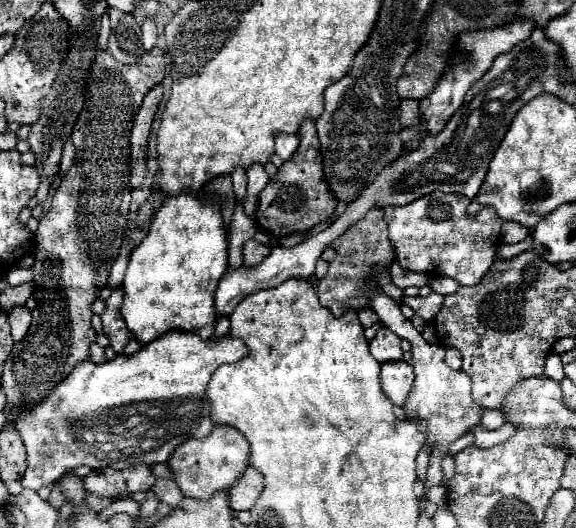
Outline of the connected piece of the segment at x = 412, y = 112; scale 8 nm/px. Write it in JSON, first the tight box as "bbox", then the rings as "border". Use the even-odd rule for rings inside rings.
{"bbox":[399,100,419,126],"border":[[[401,100],[399,118],[403,126],[413,126],[419,122],[419,104],[417,100]]]}

